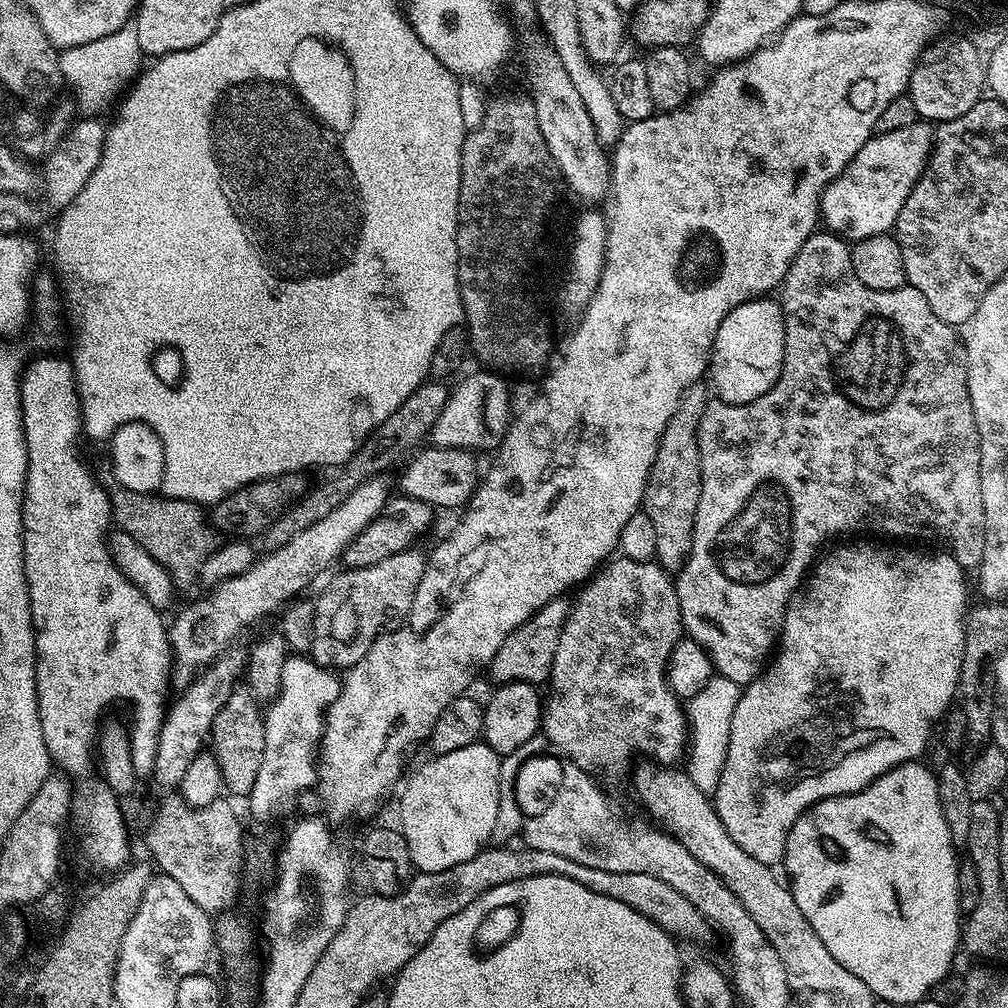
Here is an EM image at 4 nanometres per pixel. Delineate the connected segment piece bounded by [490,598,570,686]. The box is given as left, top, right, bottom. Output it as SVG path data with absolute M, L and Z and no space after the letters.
M561 598L546 602L542 610L538 610L529 620L522 622L508 637L498 646L490 665L490 673L496 679L497 685L510 682L526 682L537 686L543 685L552 675L552 663L554 662L554 650L558 648L558 638L562 634L562 626L568 617L569 601Z

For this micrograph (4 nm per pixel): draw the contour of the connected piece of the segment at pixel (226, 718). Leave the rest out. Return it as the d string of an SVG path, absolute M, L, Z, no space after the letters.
M237 683L225 705L218 710L210 733L210 750L221 771L223 791L232 798L247 797L254 786L254 778L258 778L258 770L262 767L262 750L266 750L262 704L248 689L247 683Z

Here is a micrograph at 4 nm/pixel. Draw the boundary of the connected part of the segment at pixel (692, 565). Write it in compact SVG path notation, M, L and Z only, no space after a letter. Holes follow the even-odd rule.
M817 230L810 238L806 238L806 242L802 242L802 250L798 250L783 284L778 289L778 303L784 311L784 365L776 385L749 404L727 404L718 398L712 398L712 401L709 399L700 414L696 441L700 451L702 486L696 516L698 522L706 522L706 528L698 528L698 536L692 536L690 554L674 576L680 617L687 639L705 649L712 660L713 669L719 675L730 678L730 682L741 686L747 686L751 680L755 680L766 661L773 655L780 632L784 628L784 615L788 605L792 603L806 573L817 559L821 551L820 543L827 536L836 536L839 532L877 532L880 535L877 537L901 536L904 539L901 541L904 542L937 540L940 543L937 545L951 552L966 570L979 569L984 549L986 514L982 510L980 439L970 402L968 363L964 357L961 333L953 325L942 322L942 318L938 318L938 314L930 310L930 302L926 302L926 298L922 298L918 290L907 286L894 290L870 290L870 286L866 286L858 278L858 274L854 274L849 241L827 230ZM740 504L746 504L746 512L738 516L738 522L734 522L724 532L724 544L716 548L716 554L708 556L716 532L740 508Z

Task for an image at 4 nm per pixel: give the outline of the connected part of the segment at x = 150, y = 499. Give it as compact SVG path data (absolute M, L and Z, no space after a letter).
M128 494L125 500L115 505L114 520L117 525L124 527L128 536L137 540L139 547L148 552L172 576L174 581L188 584L200 575L200 568L218 543L217 529L213 528L205 509L193 500L172 500L165 494Z

